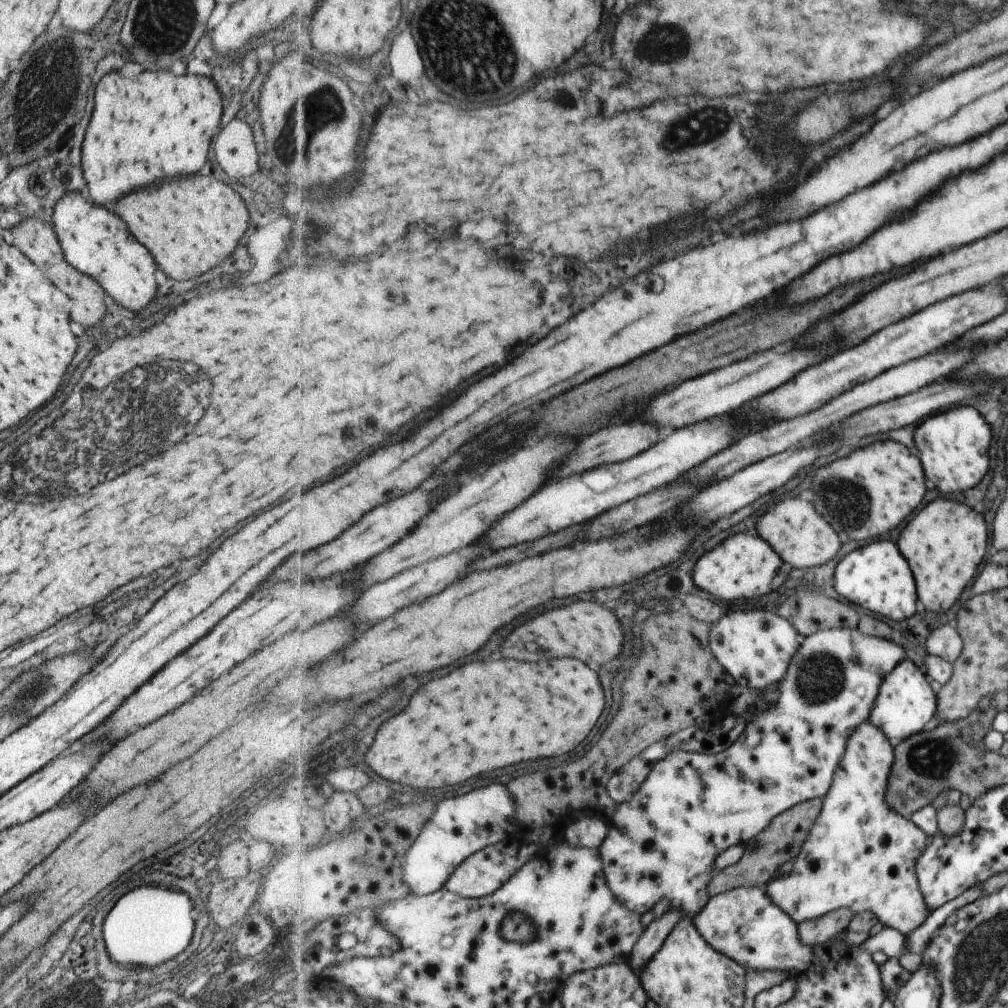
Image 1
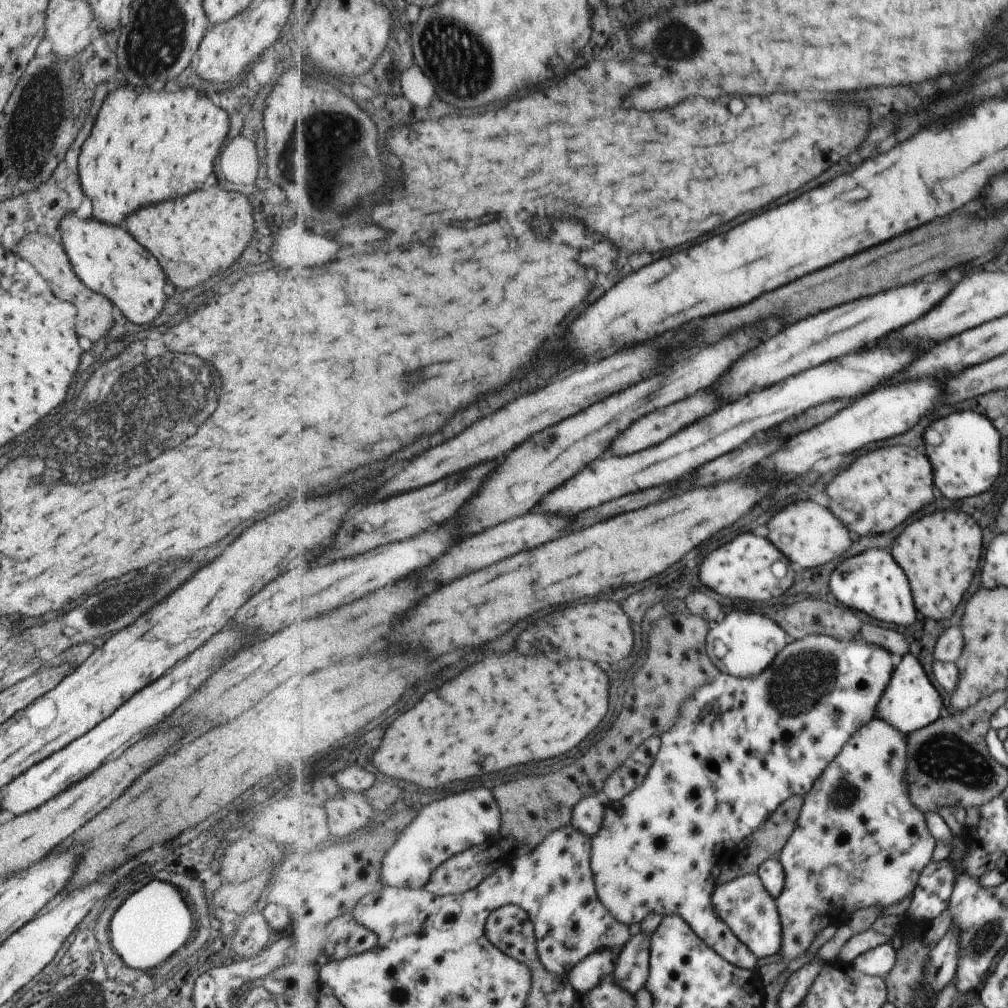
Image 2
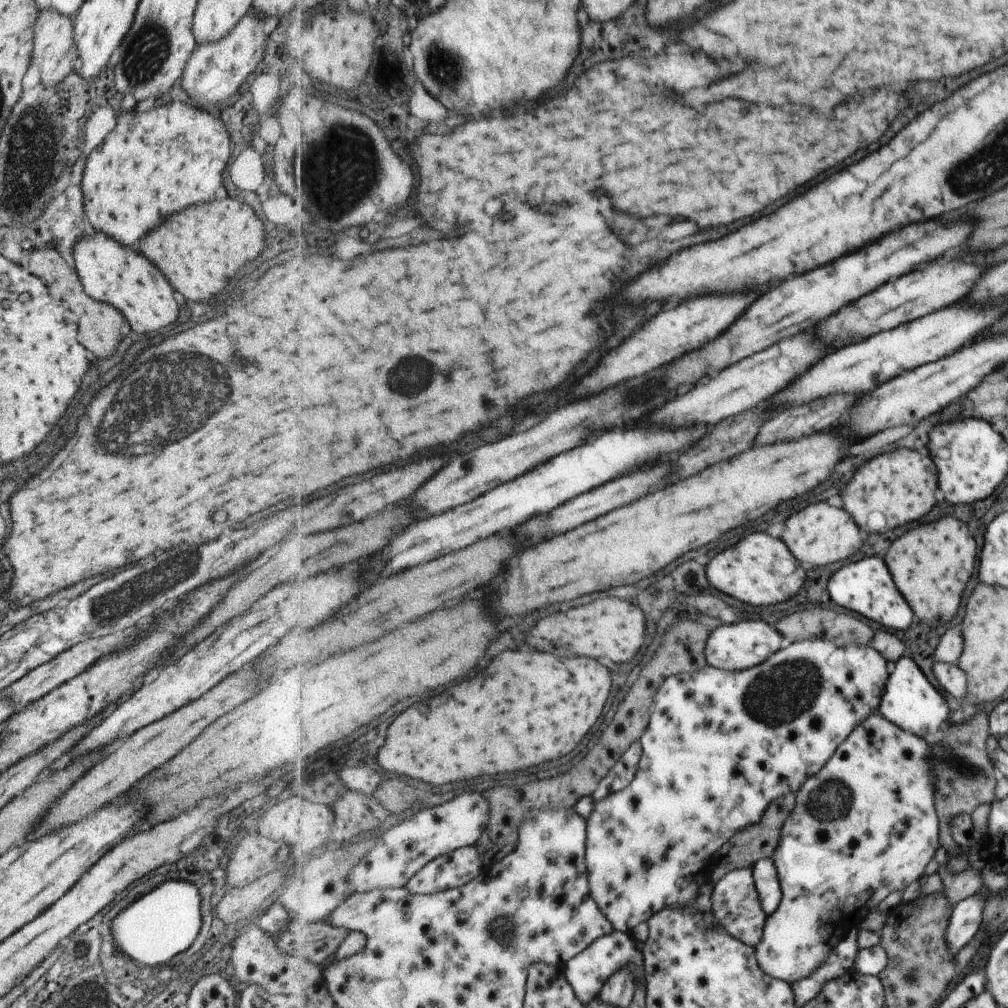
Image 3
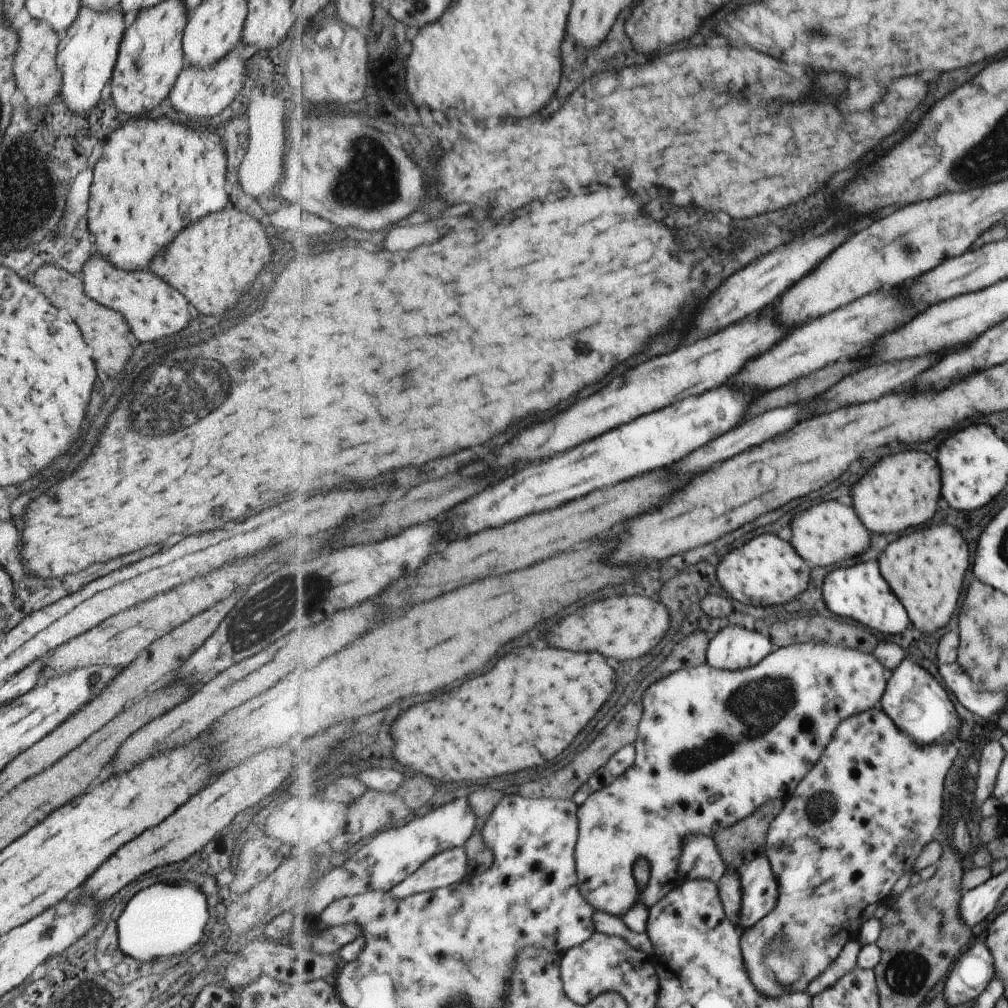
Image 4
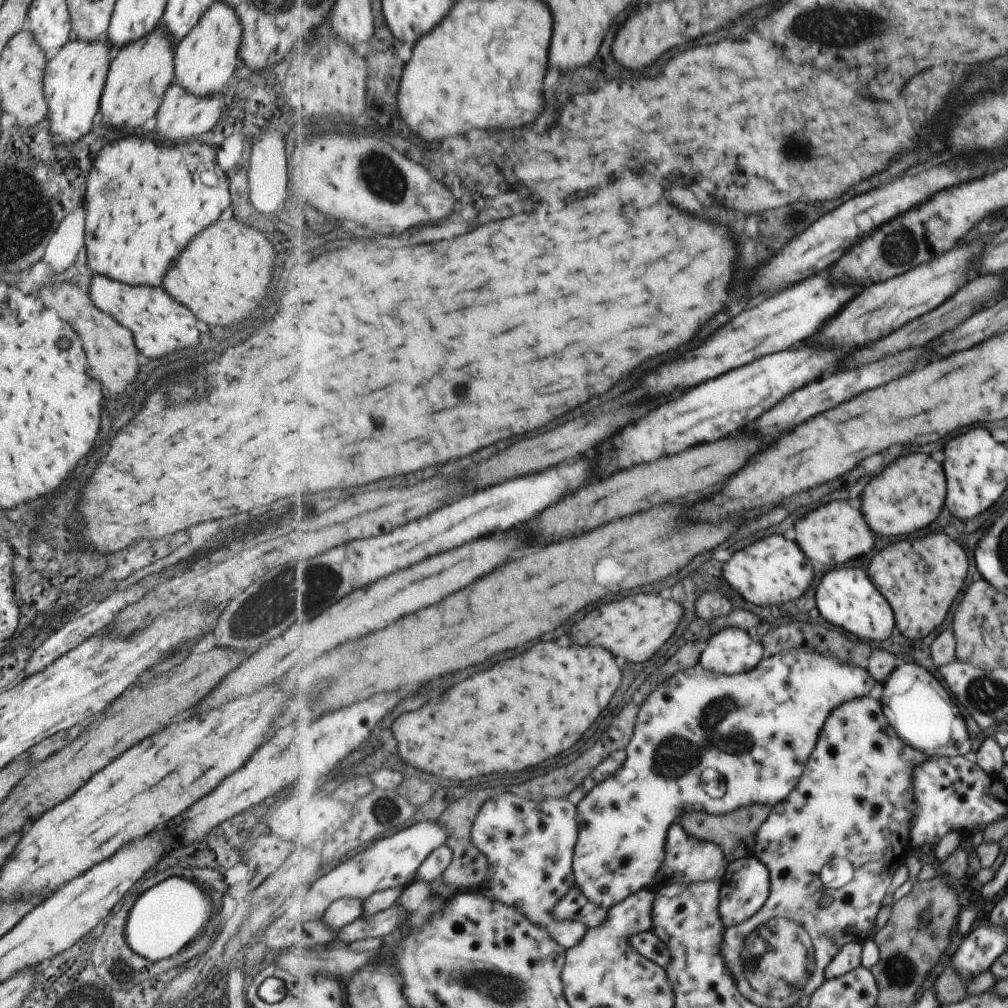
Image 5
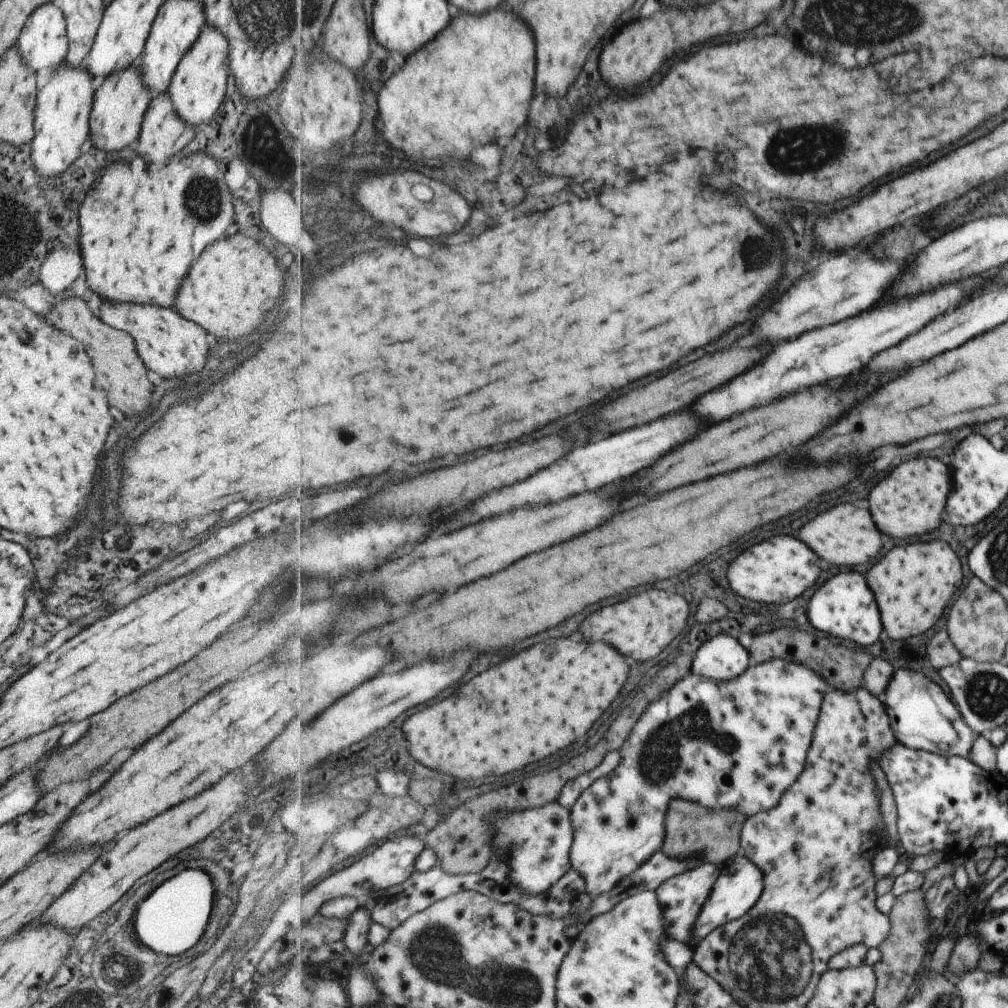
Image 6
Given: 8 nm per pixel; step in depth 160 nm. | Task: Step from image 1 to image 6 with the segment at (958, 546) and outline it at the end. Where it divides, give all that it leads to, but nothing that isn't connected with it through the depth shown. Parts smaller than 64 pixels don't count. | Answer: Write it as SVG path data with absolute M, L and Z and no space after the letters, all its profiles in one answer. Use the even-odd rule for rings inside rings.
M935 540L895 546L869 570L867 580L875 590L889 634L895 641L906 641L925 634L939 622L961 586L963 574L959 554L945 540Z

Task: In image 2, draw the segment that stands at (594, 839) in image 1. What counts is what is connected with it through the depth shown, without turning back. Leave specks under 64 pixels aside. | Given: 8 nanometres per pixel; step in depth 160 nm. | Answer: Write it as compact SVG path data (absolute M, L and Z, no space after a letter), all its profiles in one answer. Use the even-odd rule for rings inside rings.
M585 797L574 807L571 823L589 838L593 839L603 828L605 821L606 804L602 797Z

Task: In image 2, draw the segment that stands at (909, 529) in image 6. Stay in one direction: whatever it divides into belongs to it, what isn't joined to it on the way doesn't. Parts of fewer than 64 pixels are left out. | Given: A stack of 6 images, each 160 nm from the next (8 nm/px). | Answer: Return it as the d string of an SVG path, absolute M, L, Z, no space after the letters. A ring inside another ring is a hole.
M911 446L873 450L837 474L827 486L827 496L831 498L829 510L835 510L835 514L839 514L839 518L861 536L891 532L933 502L933 478L929 458Z

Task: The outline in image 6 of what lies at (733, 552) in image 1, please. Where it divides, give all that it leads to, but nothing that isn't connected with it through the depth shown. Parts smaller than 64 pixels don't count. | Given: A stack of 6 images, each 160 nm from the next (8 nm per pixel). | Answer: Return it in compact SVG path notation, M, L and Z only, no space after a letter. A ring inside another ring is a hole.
M775 536L763 544L745 550L729 568L731 587L741 597L754 602L785 604L801 596L807 588L815 584L819 572L826 563L811 546L793 536Z

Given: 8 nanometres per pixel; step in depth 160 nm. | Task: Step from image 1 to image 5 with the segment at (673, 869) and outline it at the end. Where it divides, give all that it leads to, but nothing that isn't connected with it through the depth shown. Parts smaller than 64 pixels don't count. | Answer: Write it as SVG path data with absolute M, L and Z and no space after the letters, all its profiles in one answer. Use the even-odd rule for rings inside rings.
M792 649L787 653L770 655L764 658L754 669L742 672L736 675L722 675L707 670L701 663L690 669L679 671L669 677L663 686L654 690L640 708L634 735L631 742L625 748L629 752L629 762L623 765L623 768L598 784L587 796L578 804L578 825L580 826L578 845L575 849L575 876L577 876L577 884L583 888L585 896L596 905L611 910L615 905L623 902L631 894L642 891L647 888L655 888L656 878L659 871L664 865L665 854L665 836L669 832L669 828L679 820L679 816L683 814L683 810L687 806L693 806L695 810L705 810L709 814L731 814L737 808L751 806L751 804L779 804L783 800L789 798L791 790L795 790L798 785L799 778L803 776L806 770L806 764L809 762L811 755L814 753L818 745L819 737L822 734L822 728L826 725L827 719L831 716L836 708L839 708L846 702L851 702L857 698L873 696L878 694L880 689L879 683L871 676L868 668L854 665L849 661L842 661L837 657L827 656L819 651L808 651L803 649ZM713 742L731 742L731 750L719 750ZM709 766L723 766L721 772L727 780L727 792L723 798L713 798L707 790L703 790L703 772Z

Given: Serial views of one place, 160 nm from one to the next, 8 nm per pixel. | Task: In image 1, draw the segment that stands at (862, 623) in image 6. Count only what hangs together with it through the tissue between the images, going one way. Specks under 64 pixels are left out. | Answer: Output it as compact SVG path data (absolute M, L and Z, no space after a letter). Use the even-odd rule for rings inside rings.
M893 540L872 542L855 549L855 552L847 554L847 558L838 564L835 569L834 590L852 604L897 621L907 620L918 613L919 594L915 576L907 558L901 554L899 546Z

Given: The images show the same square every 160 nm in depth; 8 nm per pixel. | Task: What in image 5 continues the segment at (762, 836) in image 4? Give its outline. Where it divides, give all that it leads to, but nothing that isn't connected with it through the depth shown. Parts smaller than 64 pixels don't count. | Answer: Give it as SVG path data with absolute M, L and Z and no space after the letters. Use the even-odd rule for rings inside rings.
M747 806L743 810L737 810L735 814L721 816L721 818L705 814L705 812L687 812L683 816L683 826L685 826L687 832L695 834L697 838L703 838L706 841L718 844L726 854L729 864L734 867L753 855L758 830L763 826L767 817L770 817L771 812L773 812L771 806ZM695 818L713 818L713 822L711 820L697 820L697 824L701 824L701 826L695 826Z

